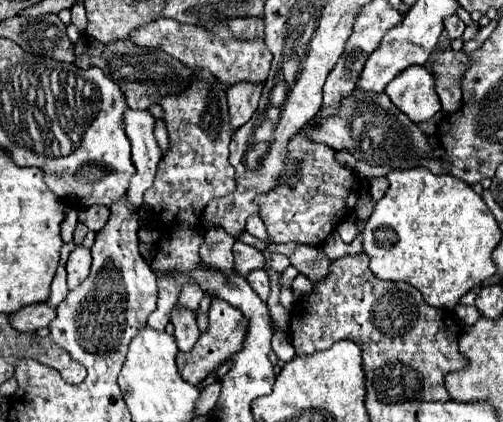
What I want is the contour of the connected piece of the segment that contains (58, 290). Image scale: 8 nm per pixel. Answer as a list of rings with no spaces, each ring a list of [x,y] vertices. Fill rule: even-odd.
[[[59,262],[57,266],[57,274],[55,274],[55,280],[51,284],[51,296],[47,300],[49,306],[57,306],[67,294],[67,284],[65,284],[65,262]]]

